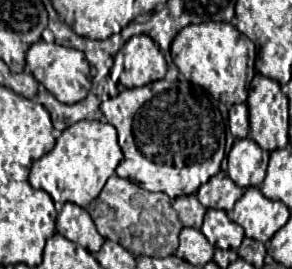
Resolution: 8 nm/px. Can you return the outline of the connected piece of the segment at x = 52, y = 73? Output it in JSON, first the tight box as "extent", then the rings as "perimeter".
{"extent":[26,40,90,104],"perimeter":[[[44,40],[36,42],[30,46],[30,50],[26,52],[26,64],[30,68],[30,72],[34,74],[34,78],[44,84],[44,88],[54,94],[56,100],[64,102],[64,104],[76,104],[80,100],[84,100],[90,92],[90,64],[84,58],[84,54],[76,48],[66,48],[60,44],[48,44]]]}

